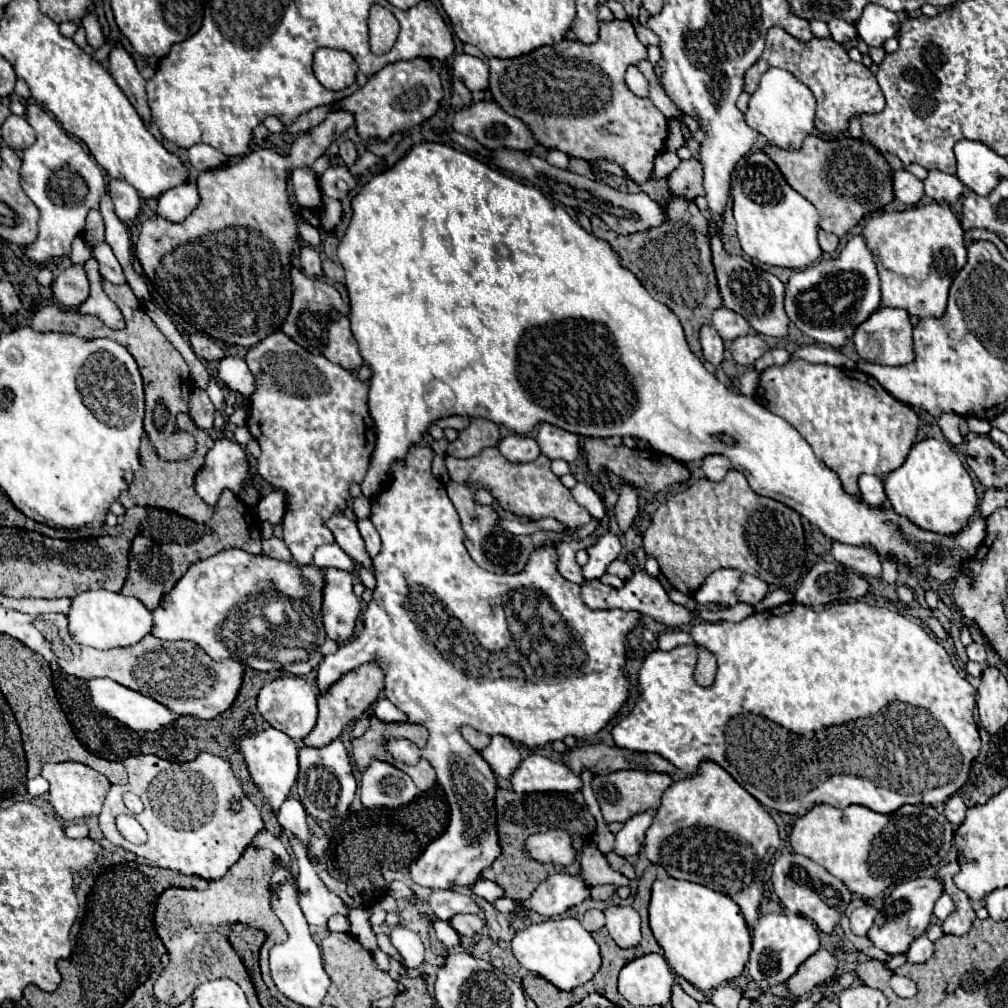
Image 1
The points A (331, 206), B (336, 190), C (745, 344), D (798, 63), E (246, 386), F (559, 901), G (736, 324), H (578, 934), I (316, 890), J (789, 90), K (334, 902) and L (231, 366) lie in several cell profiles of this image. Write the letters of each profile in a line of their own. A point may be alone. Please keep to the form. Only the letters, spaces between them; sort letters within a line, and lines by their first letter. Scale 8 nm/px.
A
B
C
D
E L
F
G
H
I K
J

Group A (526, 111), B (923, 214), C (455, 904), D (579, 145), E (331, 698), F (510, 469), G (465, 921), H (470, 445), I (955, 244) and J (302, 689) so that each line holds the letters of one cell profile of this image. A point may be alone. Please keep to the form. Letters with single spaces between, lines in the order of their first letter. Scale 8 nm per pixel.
A D
B I
C
E
F
G
H
J

